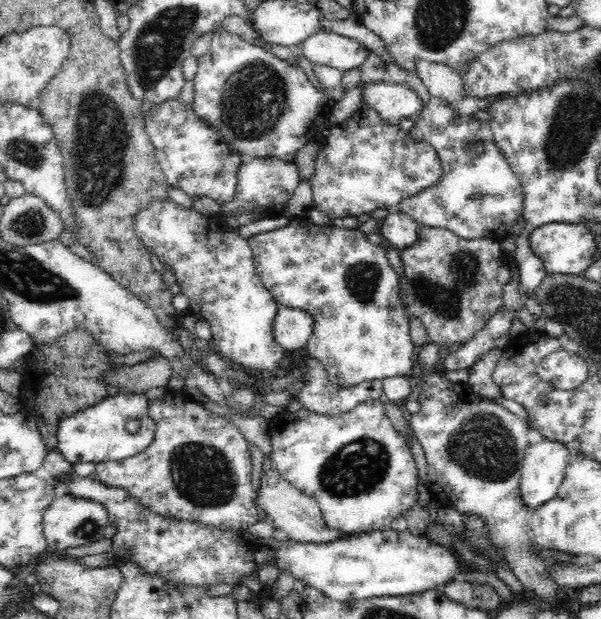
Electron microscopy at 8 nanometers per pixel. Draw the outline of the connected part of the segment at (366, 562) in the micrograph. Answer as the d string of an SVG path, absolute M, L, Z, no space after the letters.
M77 474L70 477L61 478L56 481L53 478L53 486L56 487L58 495L74 495L76 498L86 498L103 503L108 509L109 524L116 523L118 532L112 538L112 550L114 554L124 549L132 549L130 560L123 562L134 563L143 570L147 575L166 575L168 579L176 583L203 583L205 579L216 579L218 582L227 582L228 584L241 584L241 579L245 575L254 574L271 562L276 563L279 570L286 569L293 577L304 581L304 586L315 587L323 592L330 599L354 600L364 598L378 598L382 596L405 596L408 594L419 594L426 590L441 588L450 582L452 578L464 578L464 568L472 570L484 570L492 572L490 560L476 554L472 546L484 548L492 558L502 560L502 554L490 544L490 528L487 522L481 519L479 515L468 513L464 515L464 526L466 526L466 540L454 538L454 552L446 546L441 546L428 540L426 536L414 536L408 530L397 532L396 530L374 530L373 532L364 532L357 535L348 535L345 538L330 542L328 544L306 544L292 540L278 541L274 538L256 538L247 530L221 530L204 528L199 524L192 524L188 521L170 521L159 517L156 513L146 512L141 507L136 498L130 497L123 489L116 489L112 486L104 485L98 480L92 480L89 477L78 476Z

